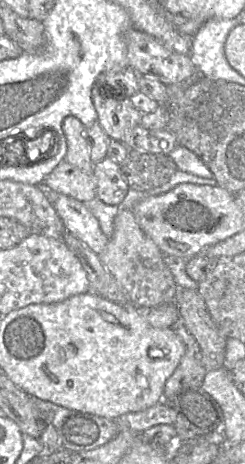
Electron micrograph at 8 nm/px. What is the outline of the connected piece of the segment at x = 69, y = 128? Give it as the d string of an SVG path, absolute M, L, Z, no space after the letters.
M67 116L62 124L62 130L67 142L66 161L79 169L92 173L94 162L91 160L86 127L74 116Z

